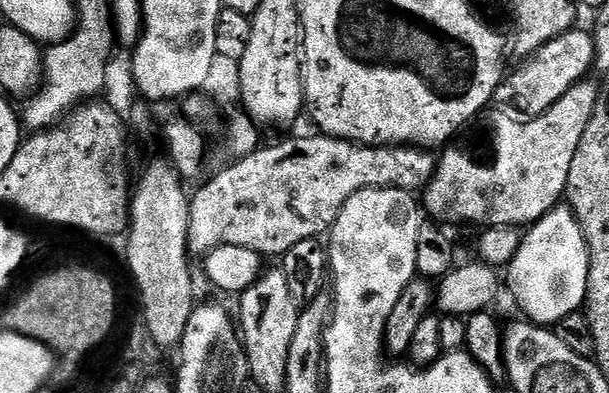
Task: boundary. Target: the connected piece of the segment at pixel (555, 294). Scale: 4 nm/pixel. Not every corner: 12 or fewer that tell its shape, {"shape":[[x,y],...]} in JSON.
{"shape":[[569,205],[521,235],[504,276],[554,328],[585,307],[590,253]]}

